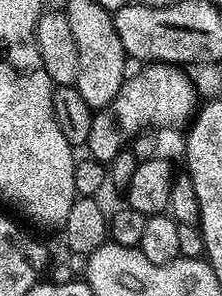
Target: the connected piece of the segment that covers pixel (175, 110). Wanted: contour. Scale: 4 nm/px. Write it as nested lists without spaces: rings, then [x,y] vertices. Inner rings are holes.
[[[147,63],[139,67],[135,76],[131,75],[122,84],[120,94],[107,108],[95,111],[92,134],[88,134],[89,159],[98,160],[104,165],[113,162],[118,154],[131,143],[138,133],[145,133],[156,124],[170,128],[173,124],[185,125],[196,111],[194,104],[194,84],[185,76],[181,67],[172,64]]]

